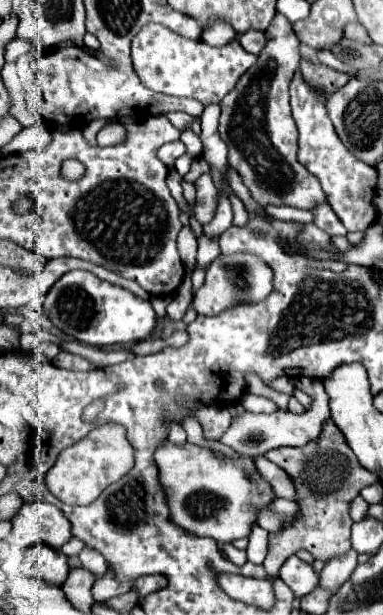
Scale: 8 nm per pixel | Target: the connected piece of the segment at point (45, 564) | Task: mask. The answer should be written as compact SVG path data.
M33 545L25 551L23 573L61 585L69 575L67 557L59 549L53 549L49 545Z

